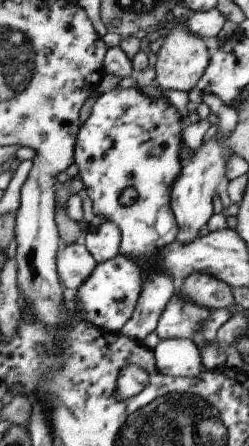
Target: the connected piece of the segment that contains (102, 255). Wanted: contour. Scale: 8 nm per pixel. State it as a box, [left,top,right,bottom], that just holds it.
[80,221,120,263]

